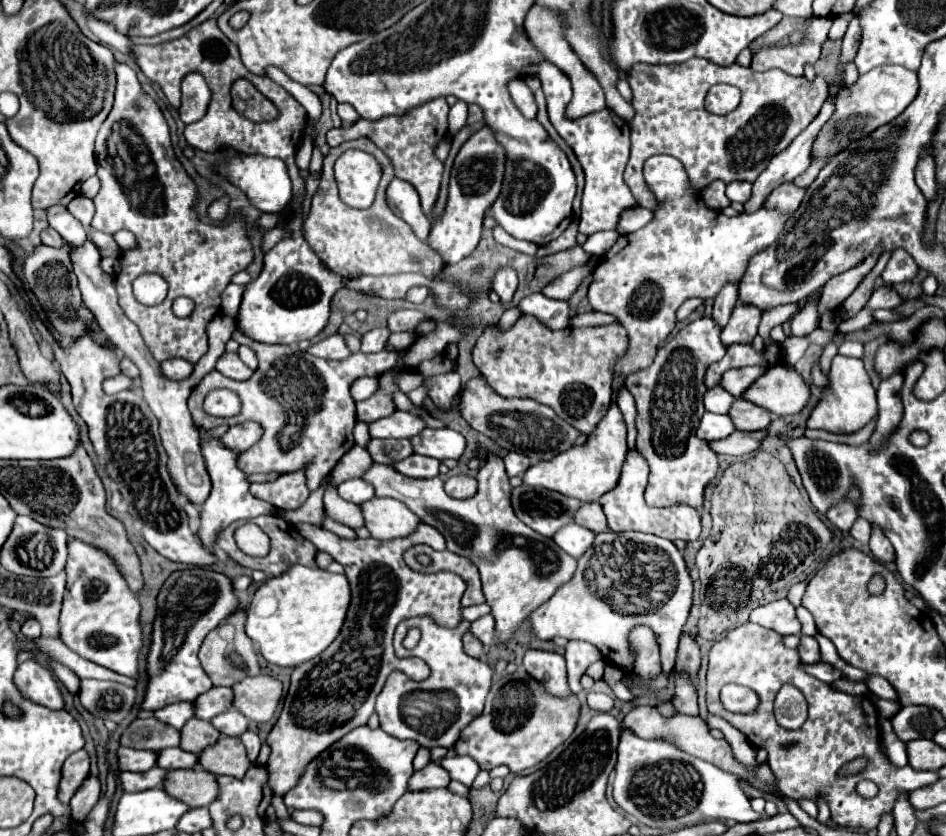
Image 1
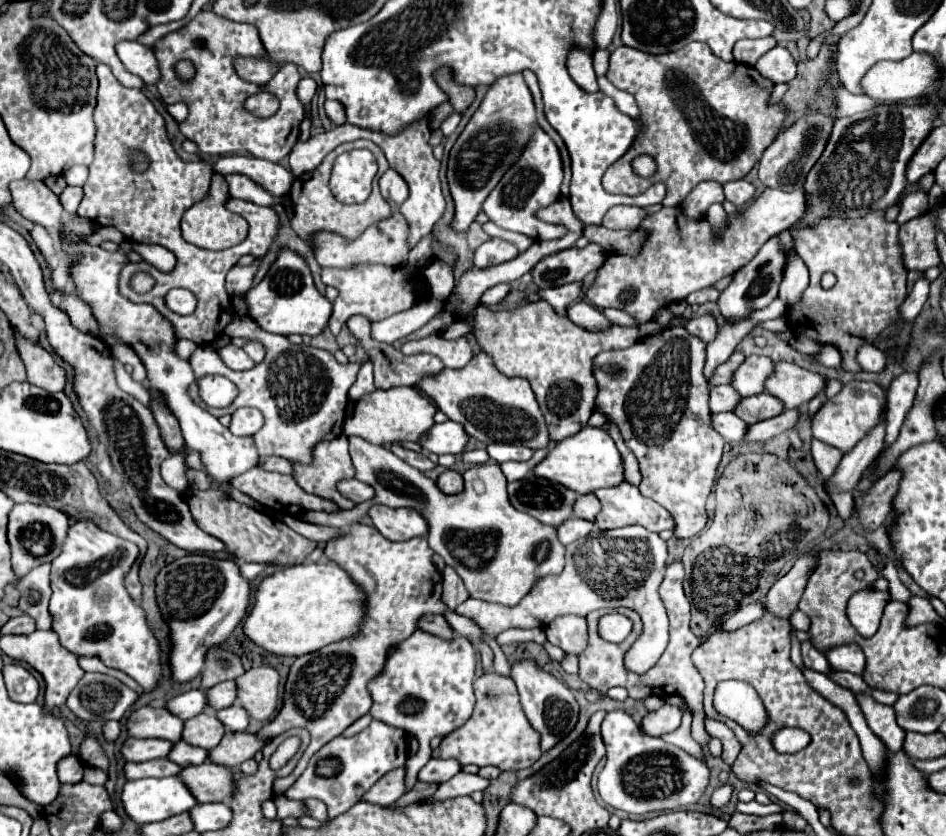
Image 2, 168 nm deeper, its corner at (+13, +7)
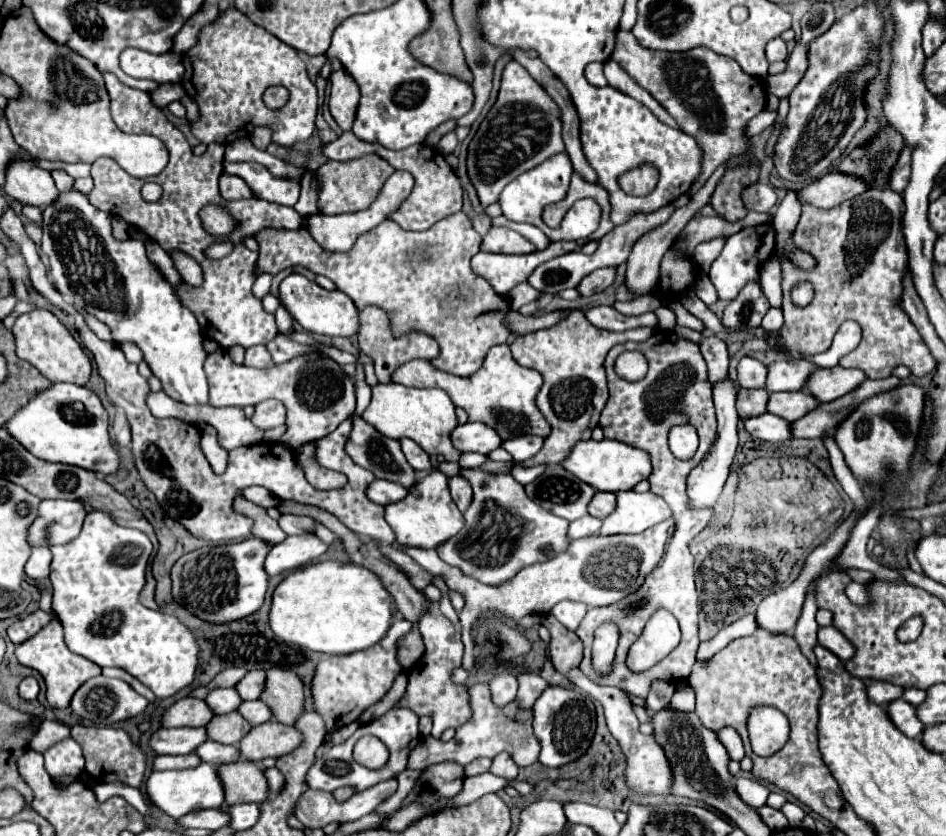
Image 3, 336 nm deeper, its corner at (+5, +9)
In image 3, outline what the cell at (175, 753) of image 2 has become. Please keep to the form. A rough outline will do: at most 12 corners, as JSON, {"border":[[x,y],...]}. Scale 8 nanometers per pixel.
{"border":[[205,741],[195,753],[213,765],[241,759],[237,747]]}

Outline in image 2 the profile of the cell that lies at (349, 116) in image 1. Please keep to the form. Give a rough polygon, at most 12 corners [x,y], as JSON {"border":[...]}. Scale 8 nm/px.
{"border":[[325,101],[325,113],[335,125],[345,123],[339,101]]}

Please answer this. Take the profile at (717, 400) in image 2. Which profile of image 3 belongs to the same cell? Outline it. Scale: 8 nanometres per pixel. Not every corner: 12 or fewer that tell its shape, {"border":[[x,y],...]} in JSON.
{"border":[[765,389],[737,393],[739,417],[767,413]]}

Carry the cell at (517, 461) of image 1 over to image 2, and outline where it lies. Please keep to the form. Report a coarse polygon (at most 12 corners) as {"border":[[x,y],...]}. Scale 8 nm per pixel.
{"border":[[493,443],[487,453],[493,461],[529,461],[533,451],[519,445]]}

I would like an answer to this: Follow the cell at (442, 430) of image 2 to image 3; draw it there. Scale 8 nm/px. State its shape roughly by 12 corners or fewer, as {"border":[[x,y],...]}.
{"border":[[483,423],[459,425],[451,441],[459,451],[485,455],[503,445]]}

